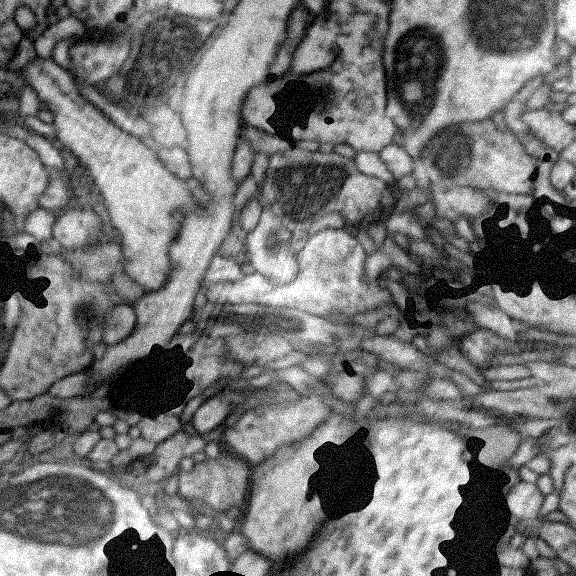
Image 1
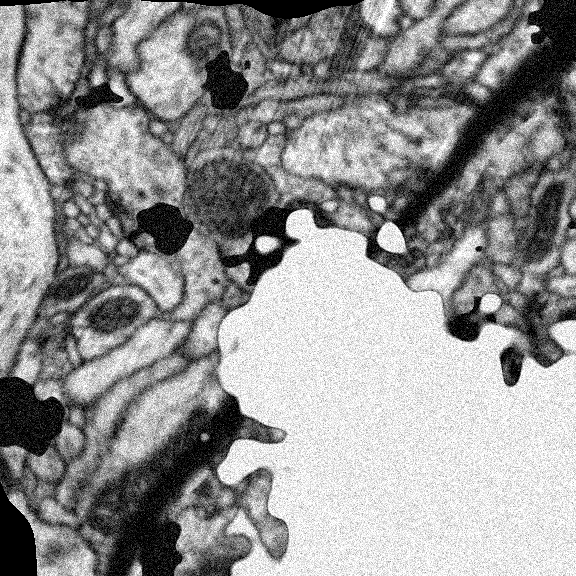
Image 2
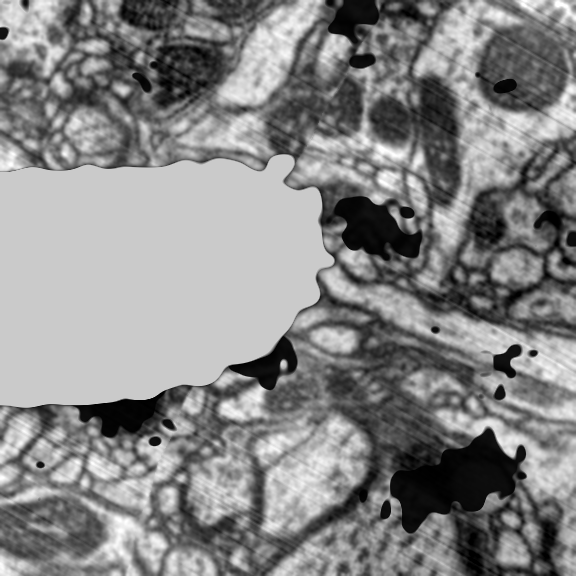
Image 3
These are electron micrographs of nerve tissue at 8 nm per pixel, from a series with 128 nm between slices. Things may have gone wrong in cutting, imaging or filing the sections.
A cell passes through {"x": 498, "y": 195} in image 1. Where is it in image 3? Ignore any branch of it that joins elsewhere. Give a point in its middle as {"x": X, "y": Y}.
{"x": 558, "y": 268}

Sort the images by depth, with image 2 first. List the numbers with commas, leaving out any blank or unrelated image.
2, 3, 1

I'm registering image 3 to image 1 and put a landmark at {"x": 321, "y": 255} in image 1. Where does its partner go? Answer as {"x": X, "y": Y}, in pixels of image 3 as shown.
{"x": 337, "y": 275}

